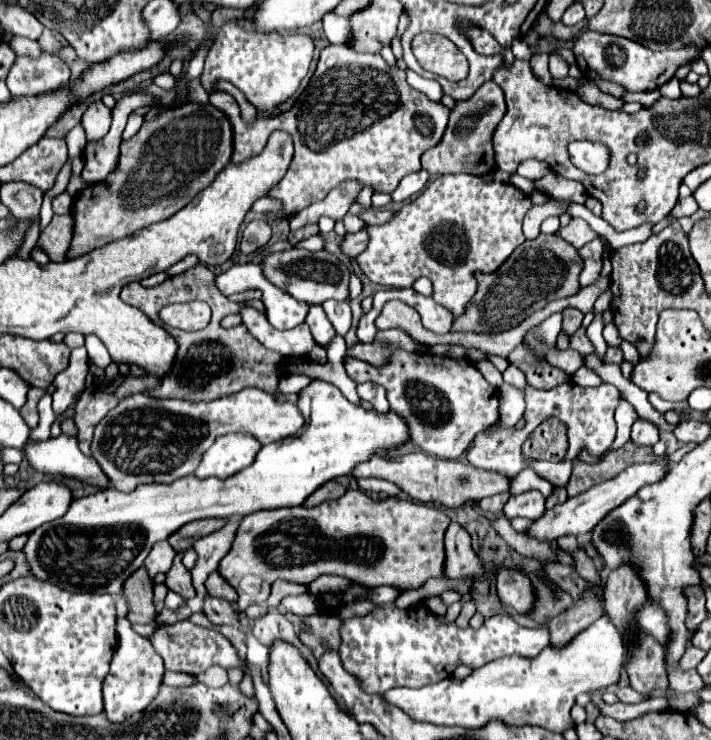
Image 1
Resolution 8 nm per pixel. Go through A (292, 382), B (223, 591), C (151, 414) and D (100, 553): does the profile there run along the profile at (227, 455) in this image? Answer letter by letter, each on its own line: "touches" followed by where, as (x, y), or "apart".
A: apart
B: apart
C: touches (221, 436)
D: touches (233, 473)

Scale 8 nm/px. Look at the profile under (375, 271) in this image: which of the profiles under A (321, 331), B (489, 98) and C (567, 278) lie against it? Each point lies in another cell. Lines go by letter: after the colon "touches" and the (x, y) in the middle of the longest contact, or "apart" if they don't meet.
A: apart
B: touches (461, 173)
C: touches (503, 261)

